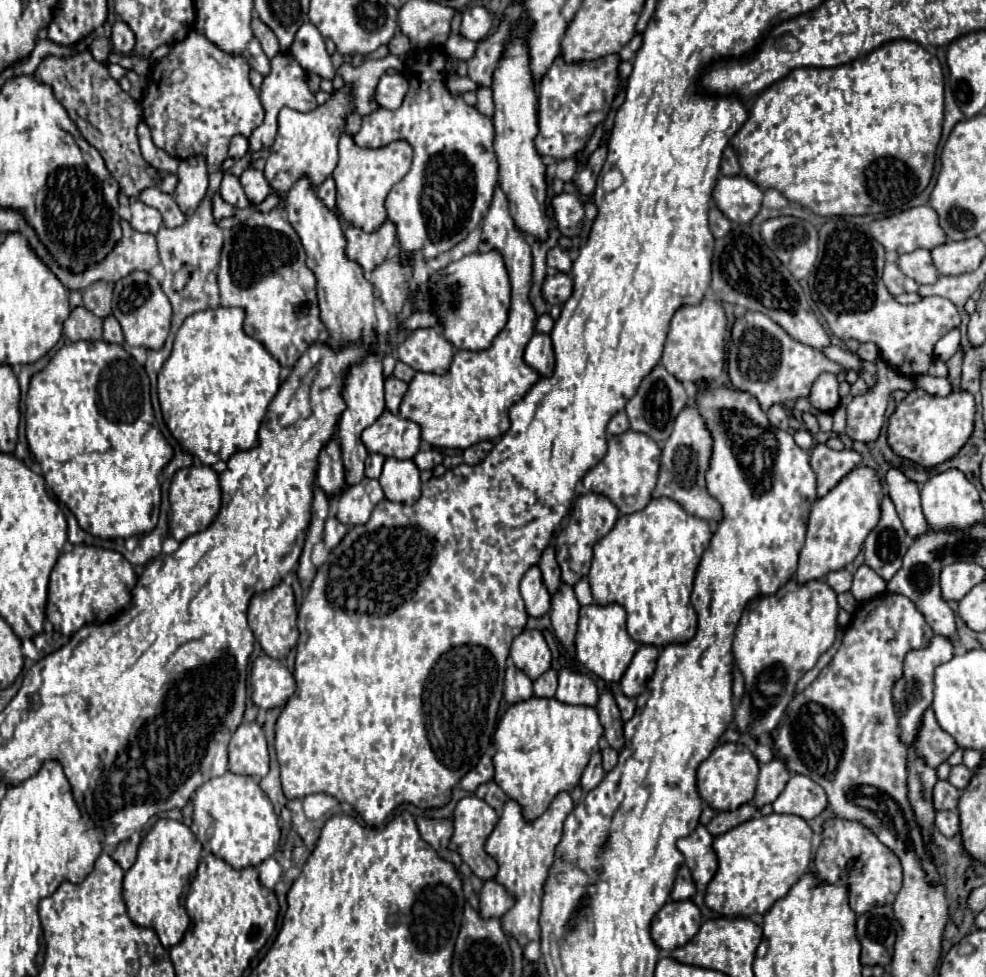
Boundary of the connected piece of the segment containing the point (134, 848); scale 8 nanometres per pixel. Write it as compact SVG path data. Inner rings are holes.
M126 840L120 842L114 850L112 850L112 860L124 870L128 872L132 868L132 864L136 862L136 854L138 854L138 844L134 840Z

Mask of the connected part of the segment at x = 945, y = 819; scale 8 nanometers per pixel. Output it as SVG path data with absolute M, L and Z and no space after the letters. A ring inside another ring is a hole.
M940 810L936 812L936 828L944 834L944 836L954 836L960 826L958 826L958 814L956 812L946 812L946 810Z

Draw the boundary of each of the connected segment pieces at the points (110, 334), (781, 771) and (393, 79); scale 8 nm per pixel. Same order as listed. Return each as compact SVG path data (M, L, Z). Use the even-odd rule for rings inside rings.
M108 316L104 320L104 334L102 334L104 342L112 342L112 344L124 344L124 336L122 336L122 328L116 322L116 318Z
M772 760L764 766L760 766L760 774L758 774L758 784L756 784L756 794L752 798L752 804L760 810L766 804L772 804L778 794L784 790L786 782L790 778L790 772L784 768L784 764L780 760Z
M384 74L376 88L376 102L382 108L396 110L408 92L408 80L404 74Z

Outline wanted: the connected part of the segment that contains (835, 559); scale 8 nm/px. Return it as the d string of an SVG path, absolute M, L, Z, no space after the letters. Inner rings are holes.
M858 466L824 498L818 498L812 504L806 542L800 552L798 570L794 574L796 582L820 580L830 572L842 570L846 564L850 564L858 556L866 536L870 534L870 530L874 530L880 518L882 488L878 480L880 478L872 468Z

